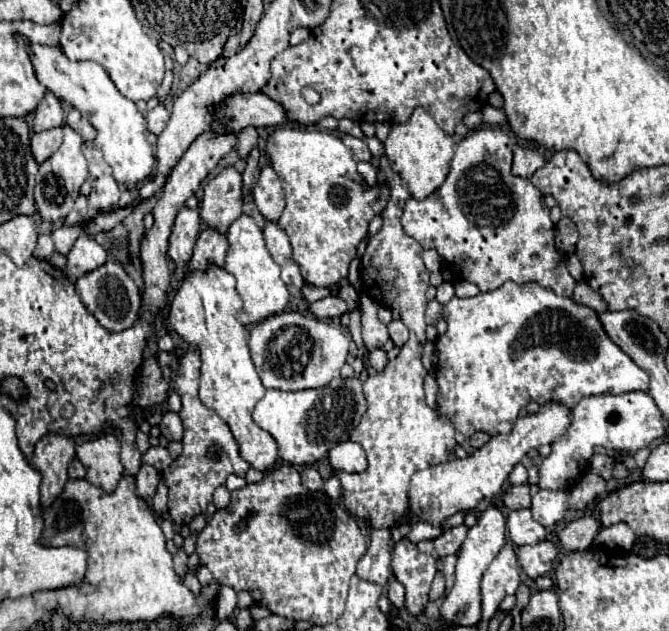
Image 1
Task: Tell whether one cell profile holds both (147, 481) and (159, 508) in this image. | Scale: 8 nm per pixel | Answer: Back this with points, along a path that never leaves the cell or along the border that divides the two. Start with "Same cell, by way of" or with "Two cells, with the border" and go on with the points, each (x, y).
Two cells, with the border (151, 506), (158, 485), (161, 481)

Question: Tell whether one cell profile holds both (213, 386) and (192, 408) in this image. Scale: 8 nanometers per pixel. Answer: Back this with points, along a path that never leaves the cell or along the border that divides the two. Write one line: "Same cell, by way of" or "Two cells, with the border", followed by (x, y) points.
Two cells, with the border (196, 351), (198, 351), (202, 362), (198, 389), (199, 400), (207, 408), (214, 410), (229, 428)

